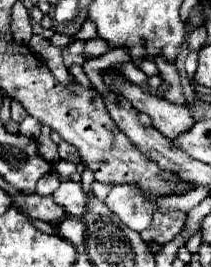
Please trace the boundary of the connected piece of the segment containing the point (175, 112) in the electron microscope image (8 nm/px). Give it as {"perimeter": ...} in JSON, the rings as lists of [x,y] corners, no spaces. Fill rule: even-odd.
{"perimeter":[[[123,77],[115,79],[115,87],[121,91],[125,99],[131,101],[131,105],[137,111],[147,113],[153,119],[153,129],[157,129],[167,139],[175,139],[177,135],[183,135],[195,123],[195,119],[191,117],[185,105],[173,105],[157,95],[147,95],[141,91],[139,85],[133,85]]]}

